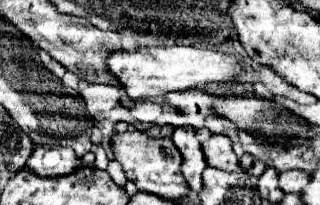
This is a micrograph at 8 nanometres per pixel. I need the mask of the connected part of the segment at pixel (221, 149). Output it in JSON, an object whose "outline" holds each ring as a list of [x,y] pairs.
{"outline":[[[213,134],[207,142],[203,142],[205,162],[213,168],[233,172],[239,168],[239,160],[231,148],[231,140],[225,134]]]}

